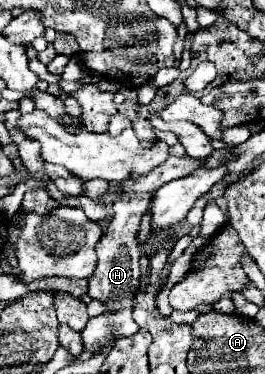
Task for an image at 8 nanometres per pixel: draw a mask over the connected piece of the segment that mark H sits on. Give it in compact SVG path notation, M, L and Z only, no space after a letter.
M119 196L113 202L113 220L97 244L97 268L95 274L89 278L89 296L107 304L107 310L121 310L123 306L131 306L131 294L139 288L139 246L137 246L137 232L139 220L149 206L149 196Z

